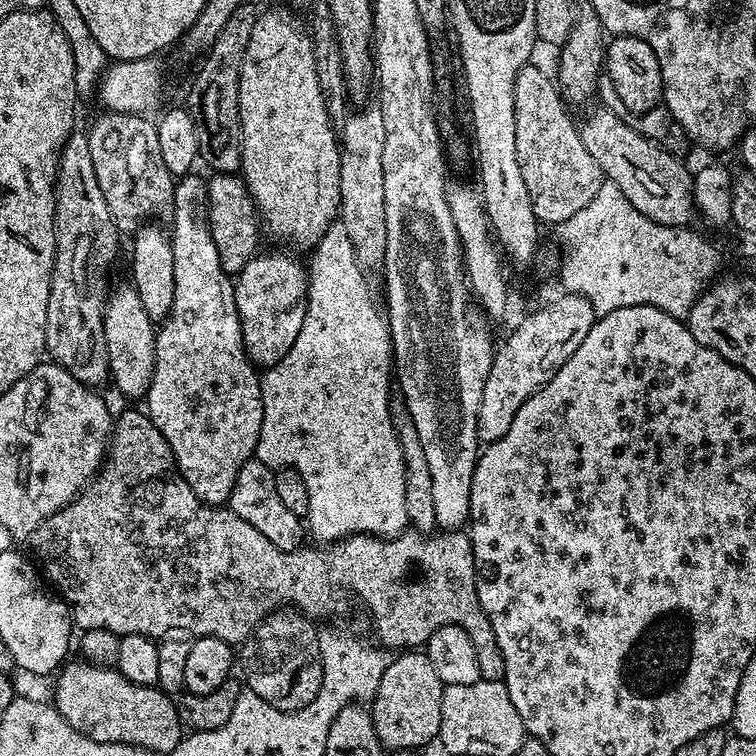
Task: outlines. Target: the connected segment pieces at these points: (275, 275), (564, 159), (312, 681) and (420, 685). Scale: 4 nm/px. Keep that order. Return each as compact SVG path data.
M261 251L234 276L234 302L238 306L244 349L253 365L261 369L282 362L290 354L290 346L294 346L306 318L308 269L305 261L291 256L296 255L291 251L280 251L284 252Z
M532 62L524 64L514 82L514 135L518 146L518 167L522 169L536 219L544 226L558 226L574 218L574 214L578 214L578 210L582 210L582 206L598 194L606 177L598 162L594 162L590 150L582 146L577 121L572 121L569 105L553 77L551 80L534 65Z
M277 610L257 626L238 648L238 668L244 671L247 691L283 712L297 712L314 702L322 686L326 656L320 646L321 633L312 624L302 612Z
M401 651L397 660L396 657L389 659L386 674L382 674L382 682L378 682L376 695L370 700L374 730L381 745L388 750L420 750L423 744L435 741L440 735L442 694L446 686L438 678L438 670L434 670L434 662L430 662L427 651L408 651Z

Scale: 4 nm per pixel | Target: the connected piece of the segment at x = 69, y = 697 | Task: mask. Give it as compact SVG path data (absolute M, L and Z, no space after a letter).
M89 662L72 663L65 663L55 677L54 706L74 730L95 740L132 744L154 754L167 754L184 739L186 729L178 718L176 700L169 693L156 686L147 688L130 682L115 667Z

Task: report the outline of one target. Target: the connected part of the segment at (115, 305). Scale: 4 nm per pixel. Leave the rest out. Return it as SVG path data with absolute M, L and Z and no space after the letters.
M124 282L111 289L104 305L104 333L108 374L113 384L124 396L147 397L148 387L154 374L154 350L156 349L157 325L142 310L142 298L132 289L131 283Z

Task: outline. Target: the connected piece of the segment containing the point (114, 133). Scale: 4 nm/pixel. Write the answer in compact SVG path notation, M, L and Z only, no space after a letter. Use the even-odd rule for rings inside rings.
M120 112L102 114L86 134L94 174L97 175L98 186L105 195L106 206L110 209L110 216L117 231L122 234L134 234L145 222L160 218L156 216L167 217L171 213L176 180L170 174L170 170L166 170L166 162L162 162L162 145L158 143L158 130L153 121L148 121L147 115Z

